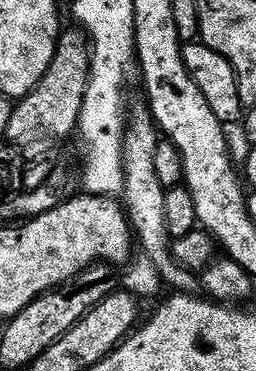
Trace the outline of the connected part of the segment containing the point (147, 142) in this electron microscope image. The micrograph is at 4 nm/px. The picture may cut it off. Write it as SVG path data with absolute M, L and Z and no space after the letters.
M143 104L127 110L124 123L124 139L121 147L124 164L124 188L122 205L131 230L134 232L142 253L150 257L154 267L160 273L161 282L165 286L173 285L176 291L192 291L197 288L198 277L193 270L183 269L172 257L172 246L166 231L166 215L163 214L162 199L165 186L158 183L158 175L154 171L154 147L158 140L158 130L152 121L152 115Z

